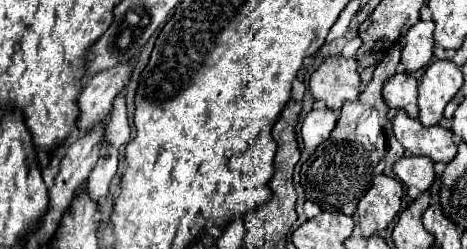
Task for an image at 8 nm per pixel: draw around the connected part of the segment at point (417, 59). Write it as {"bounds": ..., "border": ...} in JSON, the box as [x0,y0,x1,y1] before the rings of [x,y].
{"bounds":[401,21,433,71],"border":[[[417,21],[405,35],[405,47],[401,51],[401,61],[407,71],[417,71],[425,67],[433,55],[433,21]]]}

